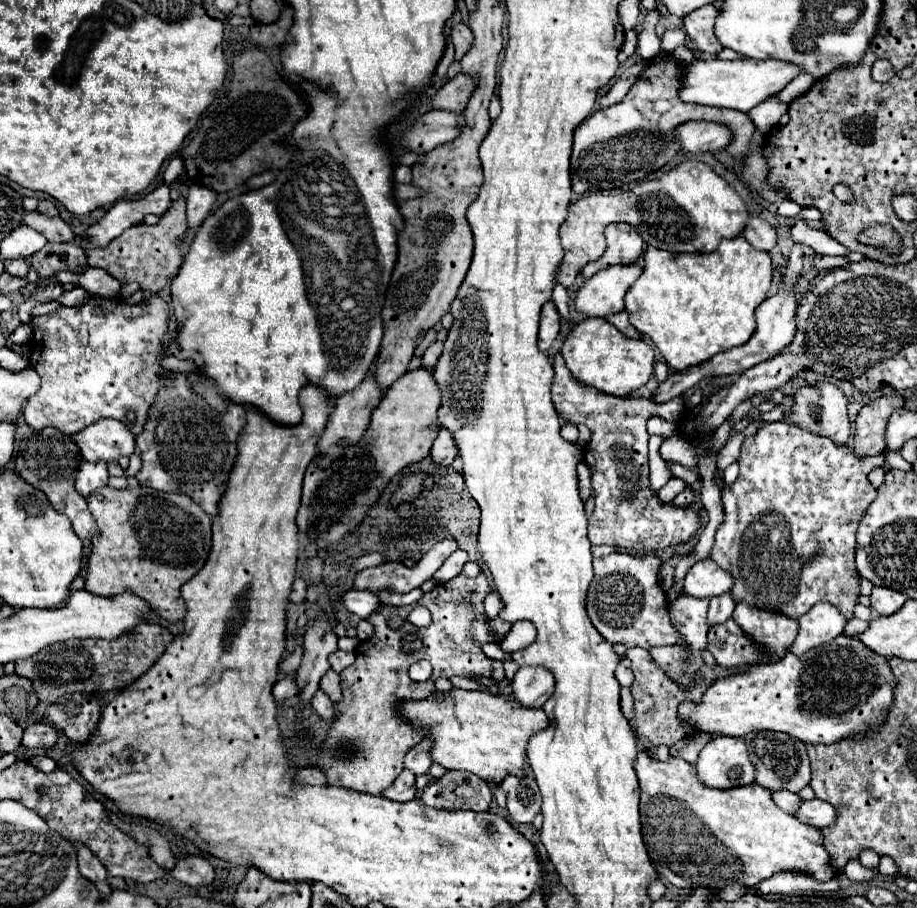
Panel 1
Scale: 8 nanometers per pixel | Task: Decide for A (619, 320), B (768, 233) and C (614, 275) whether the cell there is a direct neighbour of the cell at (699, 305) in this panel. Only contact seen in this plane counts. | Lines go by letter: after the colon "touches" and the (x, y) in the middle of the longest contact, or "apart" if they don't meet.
A: touches (632, 324)
B: touches (753, 246)
C: touches (631, 286)

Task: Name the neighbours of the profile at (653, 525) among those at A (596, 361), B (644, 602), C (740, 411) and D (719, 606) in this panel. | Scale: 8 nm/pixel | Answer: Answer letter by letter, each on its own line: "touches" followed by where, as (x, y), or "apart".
A: touches (587, 384)
B: touches (637, 552)
C: apart
D: apart

